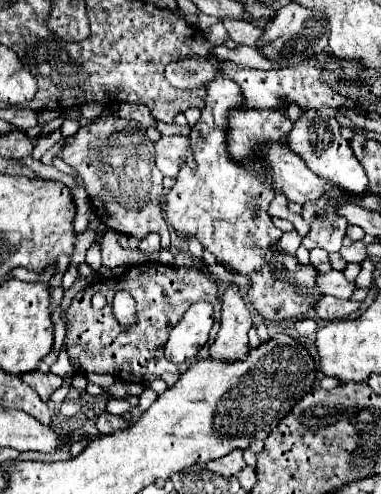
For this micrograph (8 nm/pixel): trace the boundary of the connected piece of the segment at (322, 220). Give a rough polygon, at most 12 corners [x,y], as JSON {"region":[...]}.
{"region":[[325,196],[303,204],[311,226],[303,238],[307,250],[339,252],[349,222],[335,210],[345,200]]}

